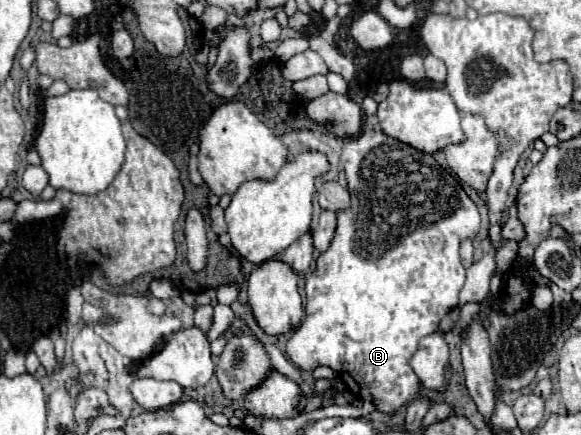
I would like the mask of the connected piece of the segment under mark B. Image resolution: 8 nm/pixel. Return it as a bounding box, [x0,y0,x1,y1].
[287,116,481,414]

